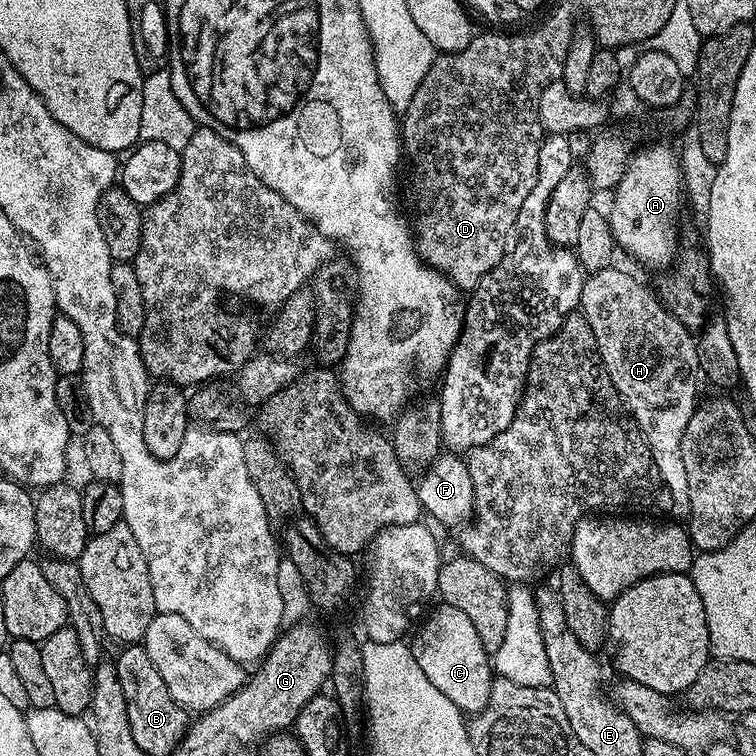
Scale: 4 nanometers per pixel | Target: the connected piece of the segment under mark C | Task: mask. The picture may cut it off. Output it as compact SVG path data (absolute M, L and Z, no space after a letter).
M439 603L431 613L423 619L419 625L420 631L417 632L414 640L410 642L414 660L421 667L426 678L442 694L450 698L450 702L454 702L461 712L473 716L481 712L490 698L490 690L492 689L492 681L494 679L494 668L490 659L490 654L482 646L482 640L478 637L478 632L474 628L474 624L465 613L457 607L450 606L446 603Z

